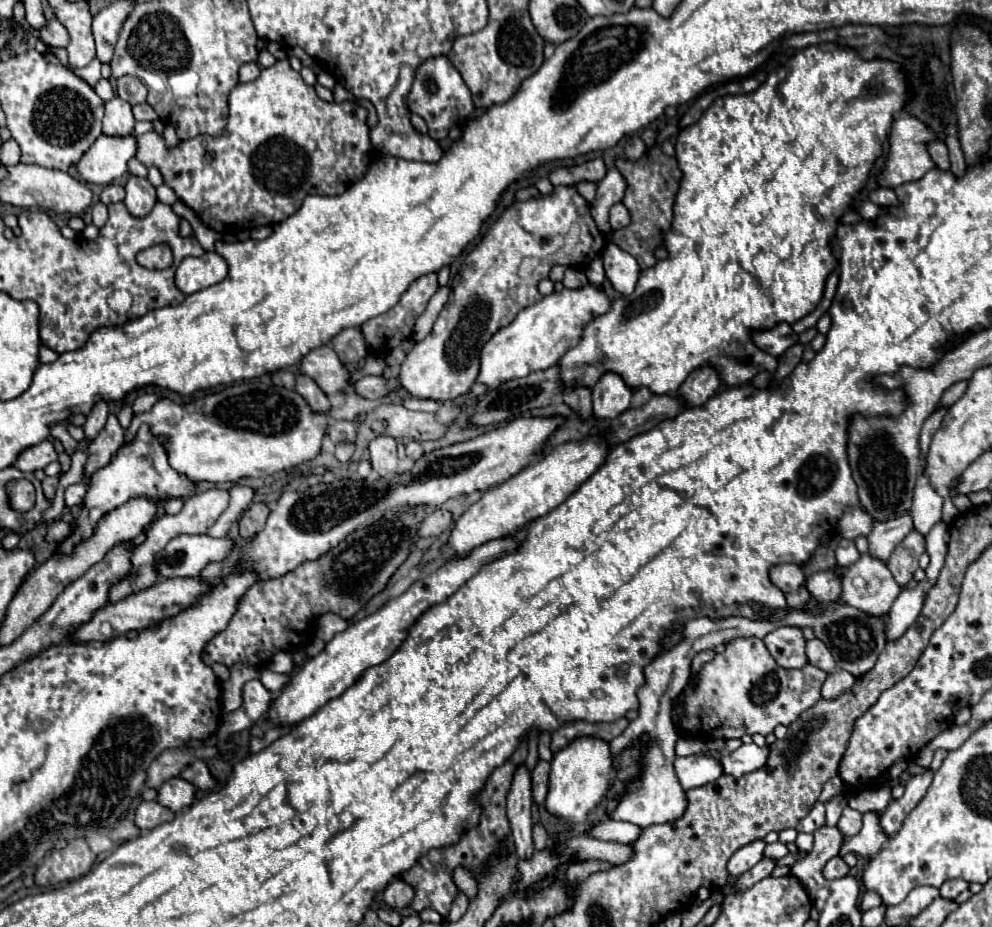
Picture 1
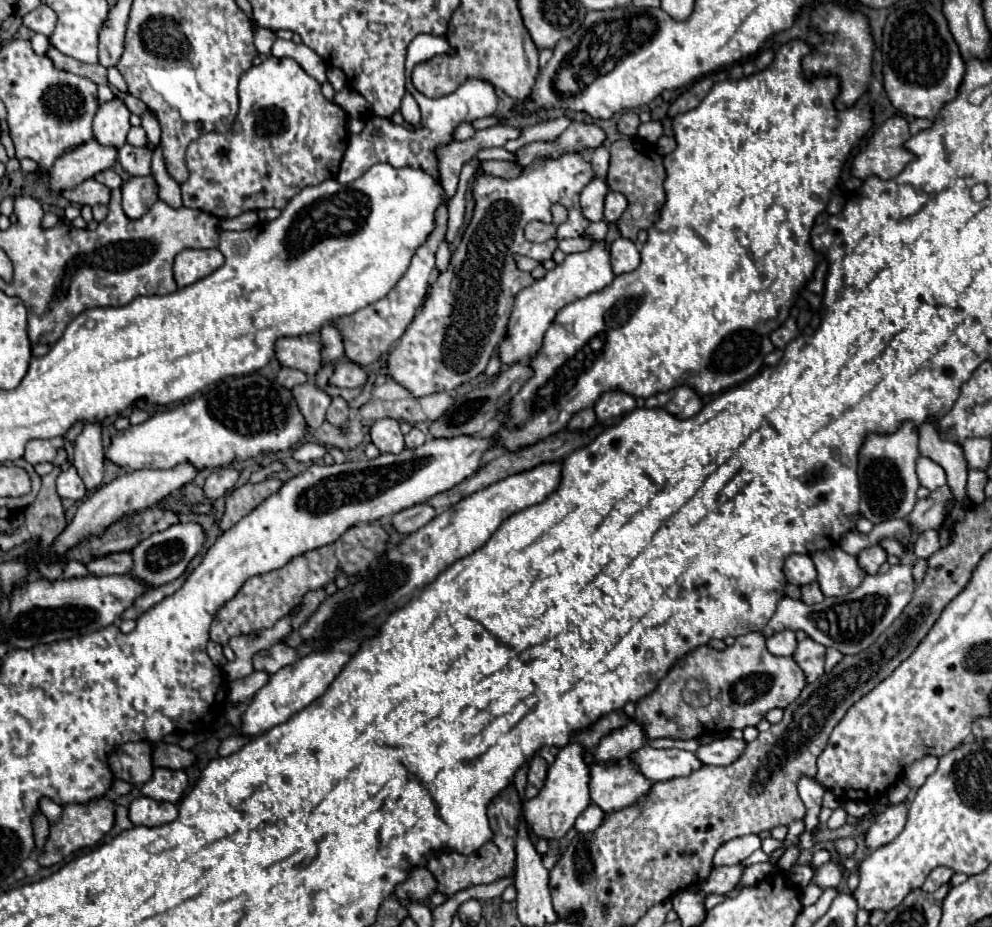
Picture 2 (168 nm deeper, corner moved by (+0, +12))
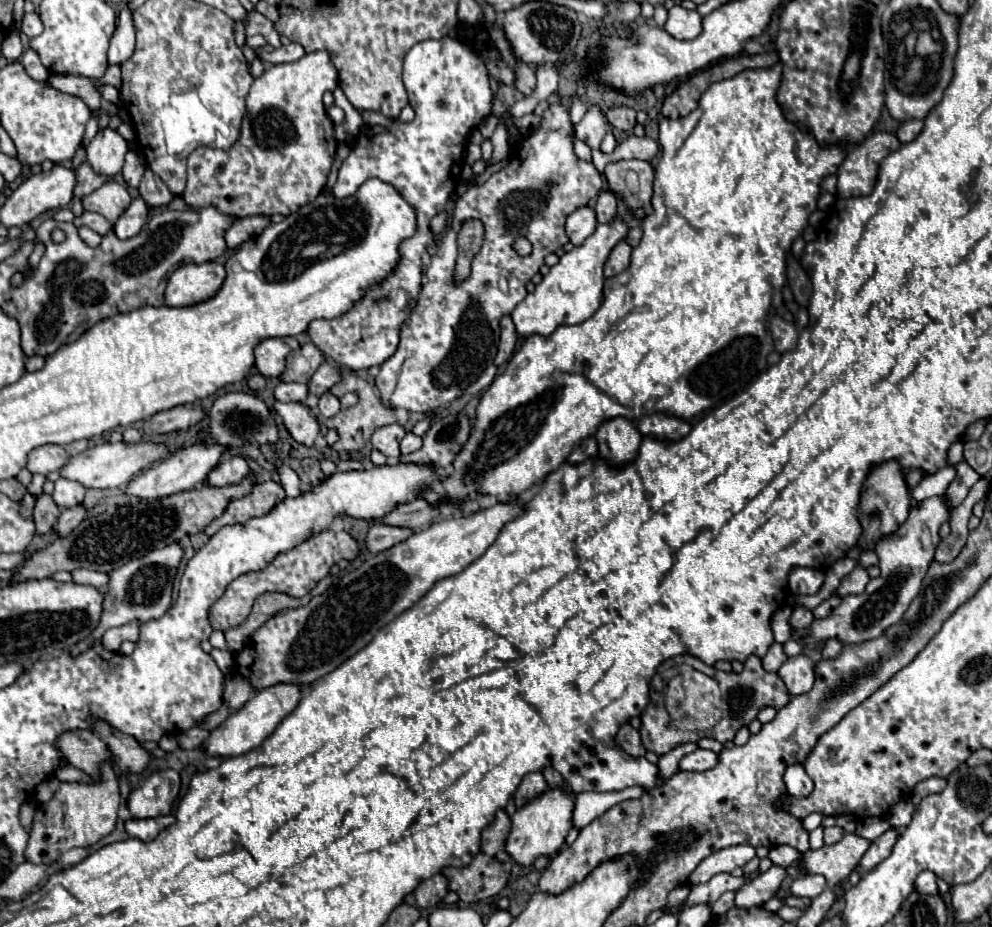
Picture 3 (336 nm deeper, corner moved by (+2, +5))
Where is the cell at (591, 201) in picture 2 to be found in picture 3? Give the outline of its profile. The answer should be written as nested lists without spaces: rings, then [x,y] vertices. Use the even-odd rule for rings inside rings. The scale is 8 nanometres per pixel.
[[[582,207],[576,213],[572,213],[566,221],[566,233],[570,243],[582,245],[596,229],[596,213],[590,207]]]

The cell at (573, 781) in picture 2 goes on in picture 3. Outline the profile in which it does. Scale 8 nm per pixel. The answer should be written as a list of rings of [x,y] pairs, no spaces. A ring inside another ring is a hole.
[[[548,789],[542,797],[524,805],[510,817],[512,827],[506,837],[504,851],[520,867],[530,867],[540,855],[548,855],[548,857],[556,855],[562,849],[568,831],[572,829],[572,807],[574,807],[574,801],[570,793],[562,789],[554,789],[554,791]]]

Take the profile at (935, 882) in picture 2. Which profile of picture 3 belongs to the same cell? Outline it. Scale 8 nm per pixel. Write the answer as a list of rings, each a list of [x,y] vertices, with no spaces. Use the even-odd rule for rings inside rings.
[[[924,871],[916,877],[914,881],[914,887],[918,893],[922,895],[936,895],[938,893],[938,887],[936,887],[936,875],[932,871]]]

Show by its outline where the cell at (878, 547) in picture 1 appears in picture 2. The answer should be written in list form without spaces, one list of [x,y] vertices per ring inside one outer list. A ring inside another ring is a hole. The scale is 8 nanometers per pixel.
[[[874,544],[858,554],[858,562],[868,574],[876,574],[878,568],[886,562],[886,558],[888,558],[888,554],[880,544]]]

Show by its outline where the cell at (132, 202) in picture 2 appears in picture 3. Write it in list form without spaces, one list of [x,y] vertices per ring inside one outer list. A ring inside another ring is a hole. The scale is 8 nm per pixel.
[[[142,197],[134,199],[132,205],[122,213],[122,217],[114,223],[114,233],[120,239],[130,239],[136,233],[140,233],[142,225],[148,219],[148,205],[144,203]]]

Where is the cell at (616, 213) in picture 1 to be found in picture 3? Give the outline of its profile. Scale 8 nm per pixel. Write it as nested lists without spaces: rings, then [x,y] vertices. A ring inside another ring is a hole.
[[[600,191],[598,199],[596,199],[596,205],[594,205],[594,211],[596,211],[598,223],[612,221],[612,217],[616,215],[616,197],[614,197],[614,193],[612,191]]]

